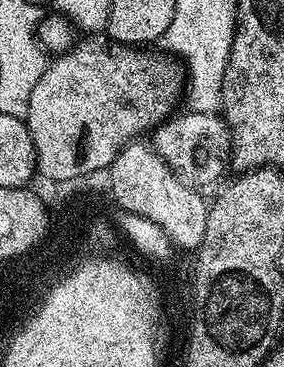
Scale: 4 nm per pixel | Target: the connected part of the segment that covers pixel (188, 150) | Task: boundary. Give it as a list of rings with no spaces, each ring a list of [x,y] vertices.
[[[187,110],[185,114],[175,114],[166,122],[158,124],[152,135],[152,146],[158,156],[174,170],[175,175],[193,191],[213,192],[227,178],[226,171],[230,167],[232,150],[230,130],[221,114],[191,110]]]

